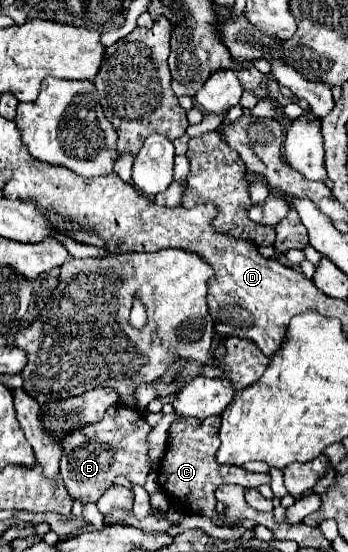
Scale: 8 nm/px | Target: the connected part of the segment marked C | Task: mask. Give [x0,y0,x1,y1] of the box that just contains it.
[158,416,270,522]

